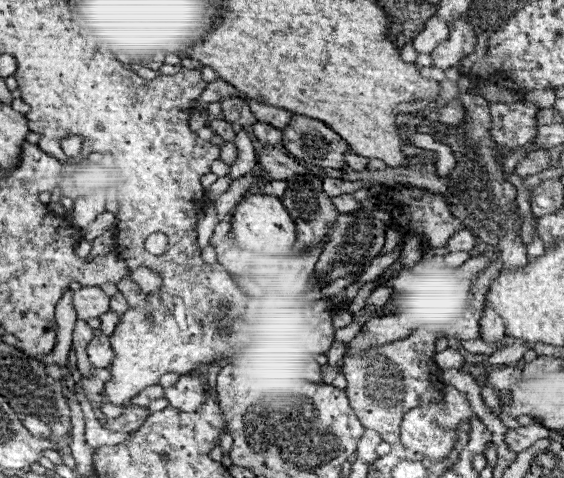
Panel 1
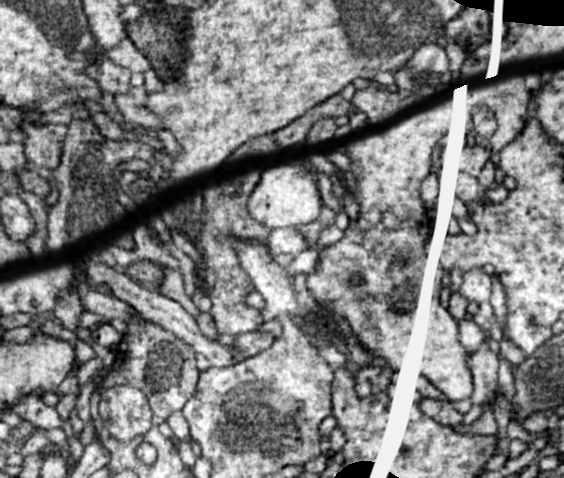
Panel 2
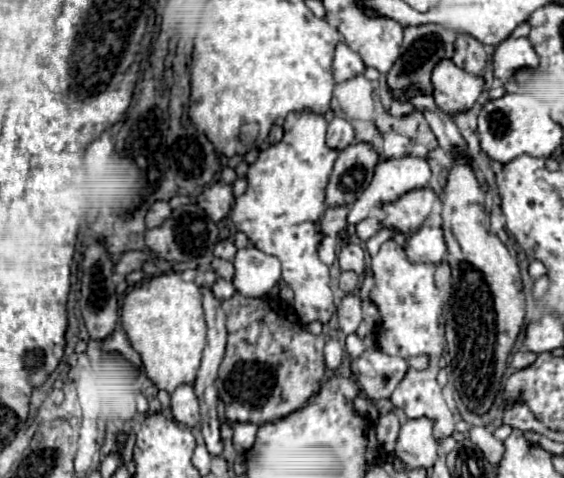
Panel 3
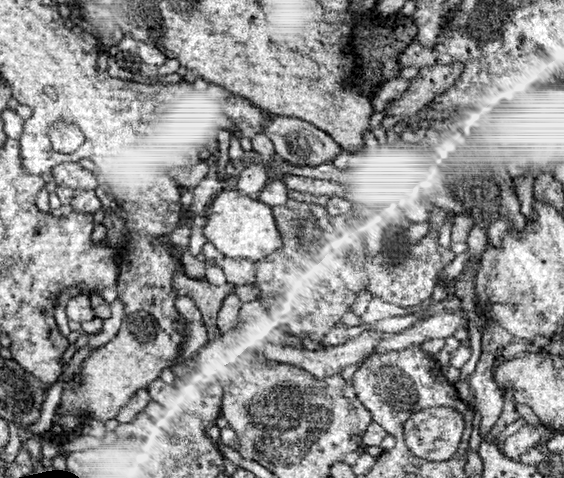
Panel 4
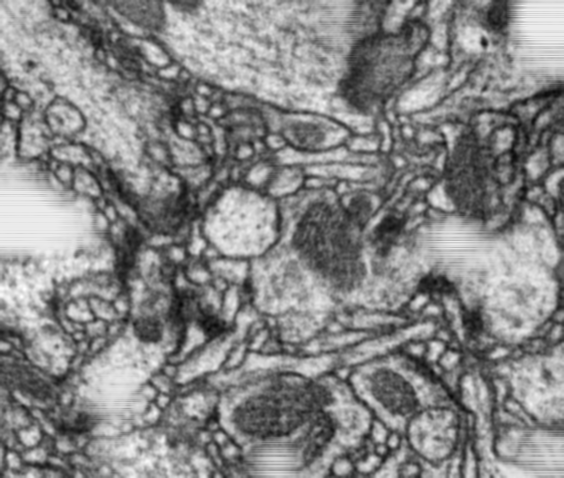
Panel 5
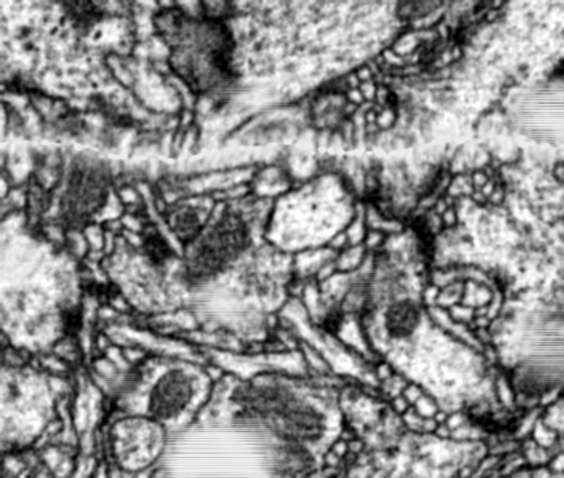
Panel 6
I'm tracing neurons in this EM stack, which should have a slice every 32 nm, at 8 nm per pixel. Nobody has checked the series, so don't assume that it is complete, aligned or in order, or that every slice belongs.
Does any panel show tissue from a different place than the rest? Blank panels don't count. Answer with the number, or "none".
3

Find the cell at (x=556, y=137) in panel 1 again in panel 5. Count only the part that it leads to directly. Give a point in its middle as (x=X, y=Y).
(x=536, y=165)

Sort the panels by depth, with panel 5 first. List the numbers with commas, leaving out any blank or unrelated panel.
5, 6, 4, 2, 1

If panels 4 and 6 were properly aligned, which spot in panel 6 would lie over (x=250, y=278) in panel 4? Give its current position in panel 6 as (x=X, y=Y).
(x=294, y=270)

